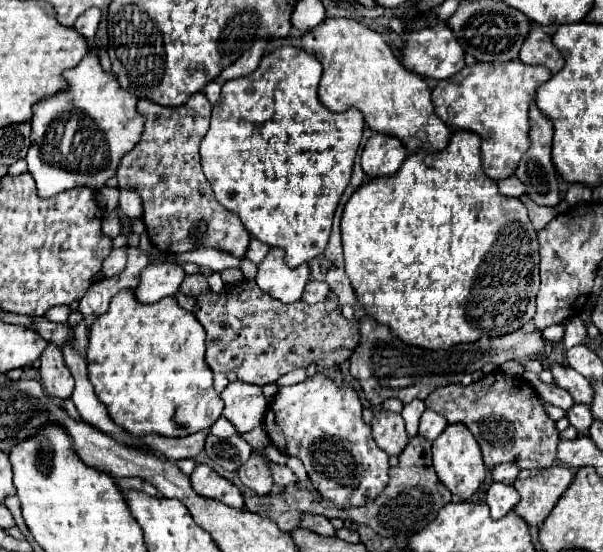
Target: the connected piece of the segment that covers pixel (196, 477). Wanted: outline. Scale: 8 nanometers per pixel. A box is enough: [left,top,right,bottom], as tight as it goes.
[189,464,245,508]

